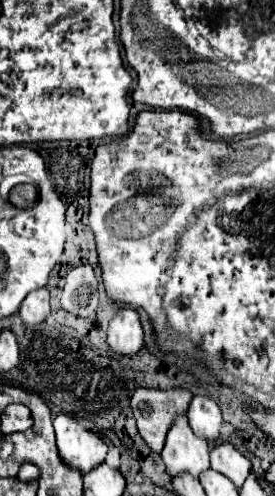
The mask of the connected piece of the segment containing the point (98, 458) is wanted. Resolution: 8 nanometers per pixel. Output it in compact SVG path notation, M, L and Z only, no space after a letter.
M57 413L53 427L59 455L67 465L79 467L83 473L87 473L91 467L105 461L107 443L99 435L79 425L69 413Z

